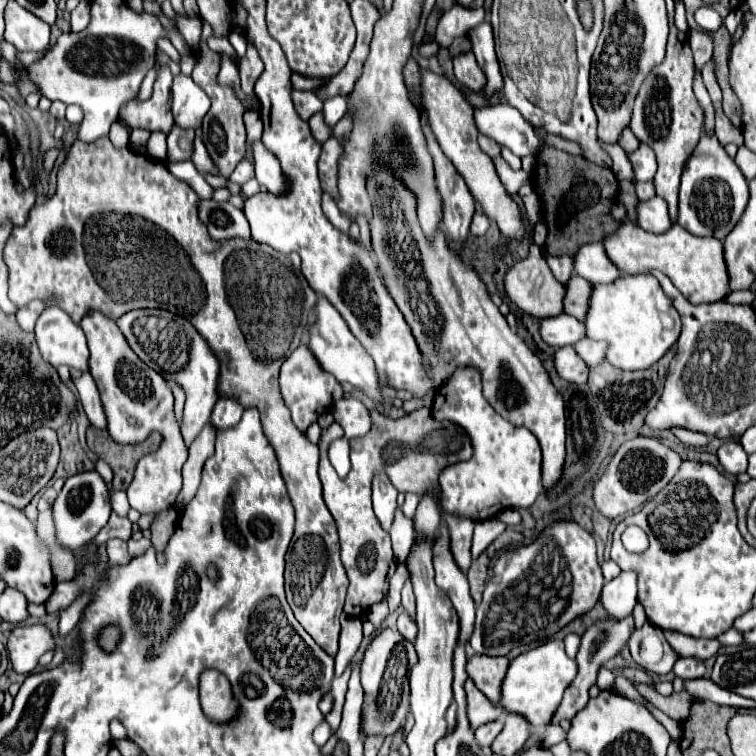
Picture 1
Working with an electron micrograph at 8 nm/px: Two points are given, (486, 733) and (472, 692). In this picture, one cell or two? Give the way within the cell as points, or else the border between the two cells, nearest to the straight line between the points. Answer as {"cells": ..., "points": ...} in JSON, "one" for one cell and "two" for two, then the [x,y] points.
{"cells":"two","points":[[474,730],[478,729],[481,725],[485,725],[485,723],[490,723],[491,721],[496,721],[498,718],[503,718]]}

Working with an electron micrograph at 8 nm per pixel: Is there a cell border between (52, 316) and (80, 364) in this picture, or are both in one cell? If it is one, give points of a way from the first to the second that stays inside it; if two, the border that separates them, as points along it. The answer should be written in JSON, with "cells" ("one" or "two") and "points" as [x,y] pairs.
{"cells":"one","points":[[63,321],[74,356]]}

